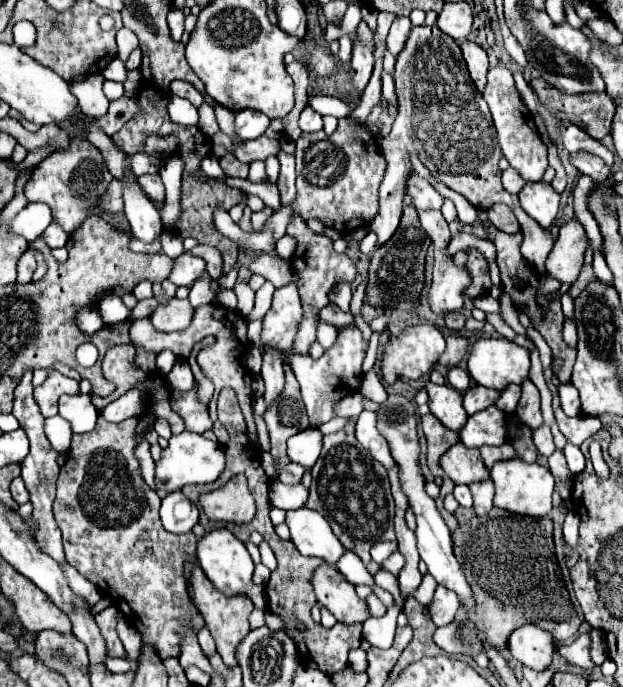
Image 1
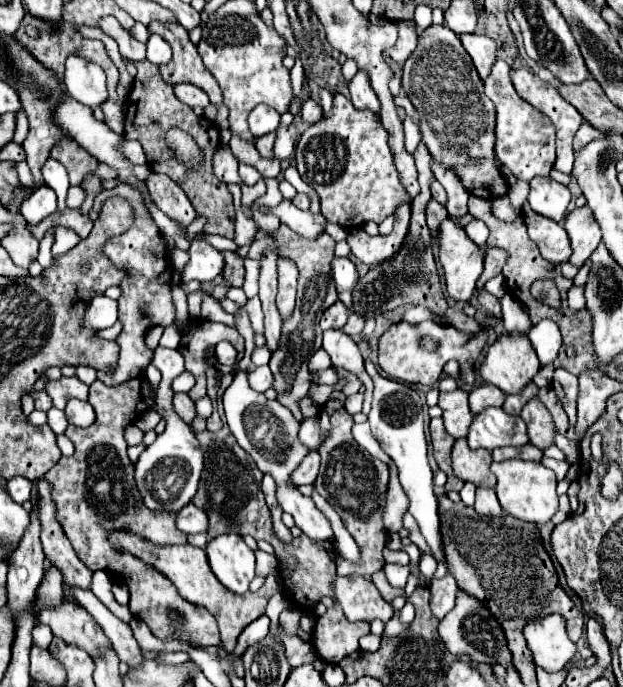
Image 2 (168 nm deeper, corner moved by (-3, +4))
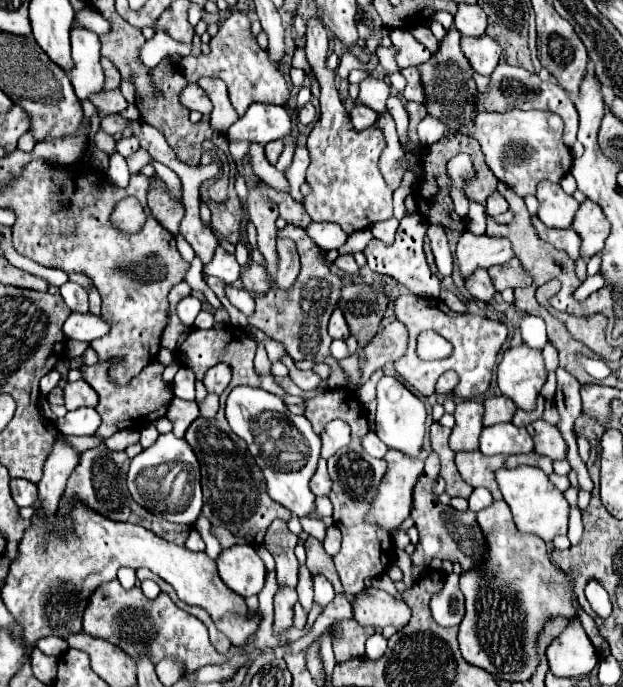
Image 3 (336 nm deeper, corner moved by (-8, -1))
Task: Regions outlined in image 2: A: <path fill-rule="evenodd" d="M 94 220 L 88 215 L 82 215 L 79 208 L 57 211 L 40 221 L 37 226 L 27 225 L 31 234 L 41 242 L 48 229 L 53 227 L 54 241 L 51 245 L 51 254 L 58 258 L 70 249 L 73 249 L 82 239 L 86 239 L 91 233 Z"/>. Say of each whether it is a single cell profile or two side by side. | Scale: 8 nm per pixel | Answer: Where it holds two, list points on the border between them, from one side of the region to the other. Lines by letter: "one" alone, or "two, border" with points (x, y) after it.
A: two, border (53, 227), (55, 225), (67, 226), (74, 230), (81, 240)

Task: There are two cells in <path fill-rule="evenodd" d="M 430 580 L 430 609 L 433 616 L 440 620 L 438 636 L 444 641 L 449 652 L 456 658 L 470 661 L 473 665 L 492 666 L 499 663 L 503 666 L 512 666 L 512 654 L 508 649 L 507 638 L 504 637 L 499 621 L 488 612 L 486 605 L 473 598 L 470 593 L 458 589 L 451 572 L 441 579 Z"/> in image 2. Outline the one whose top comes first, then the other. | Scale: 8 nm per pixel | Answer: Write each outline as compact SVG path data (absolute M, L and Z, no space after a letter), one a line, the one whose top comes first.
M451 572L441 579L430 580L430 609L436 619L443 620L445 615L455 608L456 596L458 596L457 582Z
M458 589L455 608L440 620L438 626L438 636L456 658L470 661L473 665L492 666L499 663L503 666L512 666L512 654L508 649L507 638L504 637L499 621L496 621L496 617L488 612L484 603L473 598L470 593Z

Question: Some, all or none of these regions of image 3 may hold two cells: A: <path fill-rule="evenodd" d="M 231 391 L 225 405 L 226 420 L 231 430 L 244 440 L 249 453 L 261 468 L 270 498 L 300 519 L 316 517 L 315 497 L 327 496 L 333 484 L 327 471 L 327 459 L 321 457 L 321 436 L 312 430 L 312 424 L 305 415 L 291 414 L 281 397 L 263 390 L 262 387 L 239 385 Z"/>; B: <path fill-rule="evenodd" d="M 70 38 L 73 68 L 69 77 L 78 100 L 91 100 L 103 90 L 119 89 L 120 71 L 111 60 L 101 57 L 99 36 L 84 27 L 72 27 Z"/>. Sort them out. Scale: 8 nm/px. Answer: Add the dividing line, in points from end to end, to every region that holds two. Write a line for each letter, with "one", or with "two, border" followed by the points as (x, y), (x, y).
A: two, border (321, 457), (308, 483), (309, 490), (315, 496)
B: two, border (101, 57), (100, 65), (104, 74), (104, 89)

